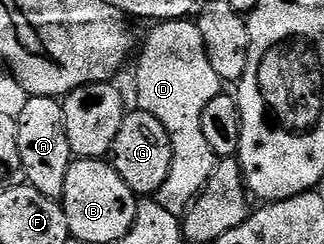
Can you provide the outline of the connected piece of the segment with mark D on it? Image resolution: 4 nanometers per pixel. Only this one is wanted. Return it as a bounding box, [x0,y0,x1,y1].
[136,18,223,216]

